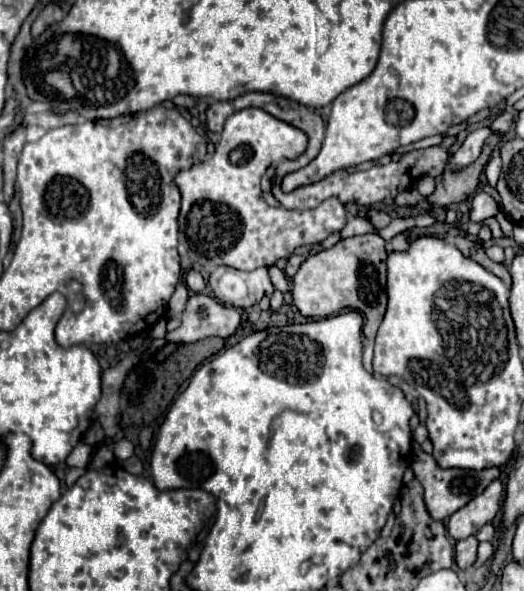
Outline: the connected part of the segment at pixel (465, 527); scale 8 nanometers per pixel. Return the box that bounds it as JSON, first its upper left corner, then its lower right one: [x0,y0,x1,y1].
[448,479,502,541]

